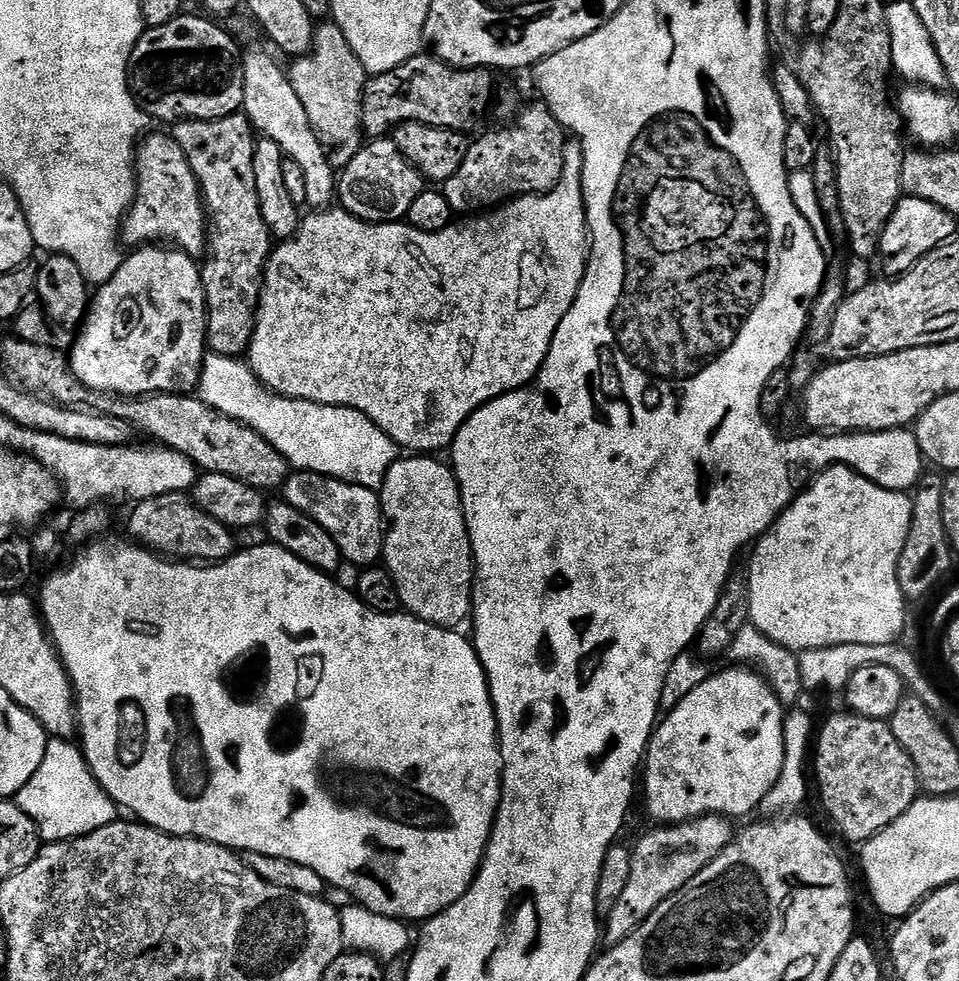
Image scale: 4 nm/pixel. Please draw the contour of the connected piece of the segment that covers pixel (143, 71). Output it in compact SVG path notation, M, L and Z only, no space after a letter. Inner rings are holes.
M182 14L166 26L148 28L134 46L128 86L145 116L153 121L217 120L235 116L244 107L244 52L226 29L215 24L215 19L204 16Z

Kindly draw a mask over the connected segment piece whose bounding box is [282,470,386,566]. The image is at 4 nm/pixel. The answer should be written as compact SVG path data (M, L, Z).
M296 470L284 483L282 498L290 506L314 518L314 522L318 522L318 526L322 526L322 530L326 530L326 534L334 538L341 557L347 563L349 560L352 564L360 564L359 566L372 566L383 557L386 521L377 489Z

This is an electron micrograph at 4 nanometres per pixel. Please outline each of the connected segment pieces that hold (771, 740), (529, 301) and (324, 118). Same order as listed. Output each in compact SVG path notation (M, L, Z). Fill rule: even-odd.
M744 666L729 667L717 676L716 673L709 675L698 690L686 694L686 698L657 723L652 733L642 761L642 796L644 792L648 812L657 825L681 824L709 814L725 818L748 816L759 809L774 782L778 782L778 774L782 774L785 705L759 671Z
M576 158L576 161L565 163L562 170L562 178L558 182L558 186L554 186L554 190L550 190L544 196L518 196L514 200L501 204L499 208L491 209L483 214L473 215L471 218L457 223L451 228L442 230L441 232L423 232L417 228L413 228L407 222L397 222L394 224L367 224L364 220L352 216L348 211L339 206L329 206L323 210L313 211L311 214L305 215L300 221L300 228L295 236L291 236L288 240L277 243L272 249L272 254L268 258L268 266L264 269L264 289L260 291L260 309L256 311L256 329L254 330L254 338L250 342L246 353L246 363L251 368L252 373L264 383L265 388L270 392L276 392L280 396L288 396L292 400L312 400L315 404L329 404L330 406L342 406L343 408L353 408L362 414L366 414L380 427L382 431L391 438L401 449L409 448L407 451L412 454L436 454L439 448L447 449L452 441L456 438L457 430L462 427L469 416L473 416L480 407L486 402L490 402L494 398L504 396L507 392L513 392L519 388L525 387L533 381L540 372L542 362L546 358L546 354L550 350L550 346L554 342L554 334L558 330L558 326L562 322L562 318L566 318L566 314L570 310L570 306L574 306L574 302L578 298L578 290L584 281L584 275L588 269L588 254L590 251L590 237L588 235L588 211L584 205L584 161Z
M335 22L324 23L328 24L321 28L319 25L313 31L311 50L291 61L292 68L287 69L288 81L294 86L294 94L302 98L302 106L306 106L306 118L310 118L310 126L328 153L332 167L343 170L350 158L360 152L366 140L362 122L362 98L370 77L362 62L358 62L358 54L350 50L346 34L342 34Z

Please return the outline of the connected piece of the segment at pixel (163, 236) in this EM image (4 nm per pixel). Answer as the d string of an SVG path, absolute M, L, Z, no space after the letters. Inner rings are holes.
M160 132L145 135L136 153L136 199L124 218L123 243L144 246L149 242L163 242L200 258L205 255L208 238L208 216L200 195L200 183L190 170L186 154L171 135L164 133L163 136Z

